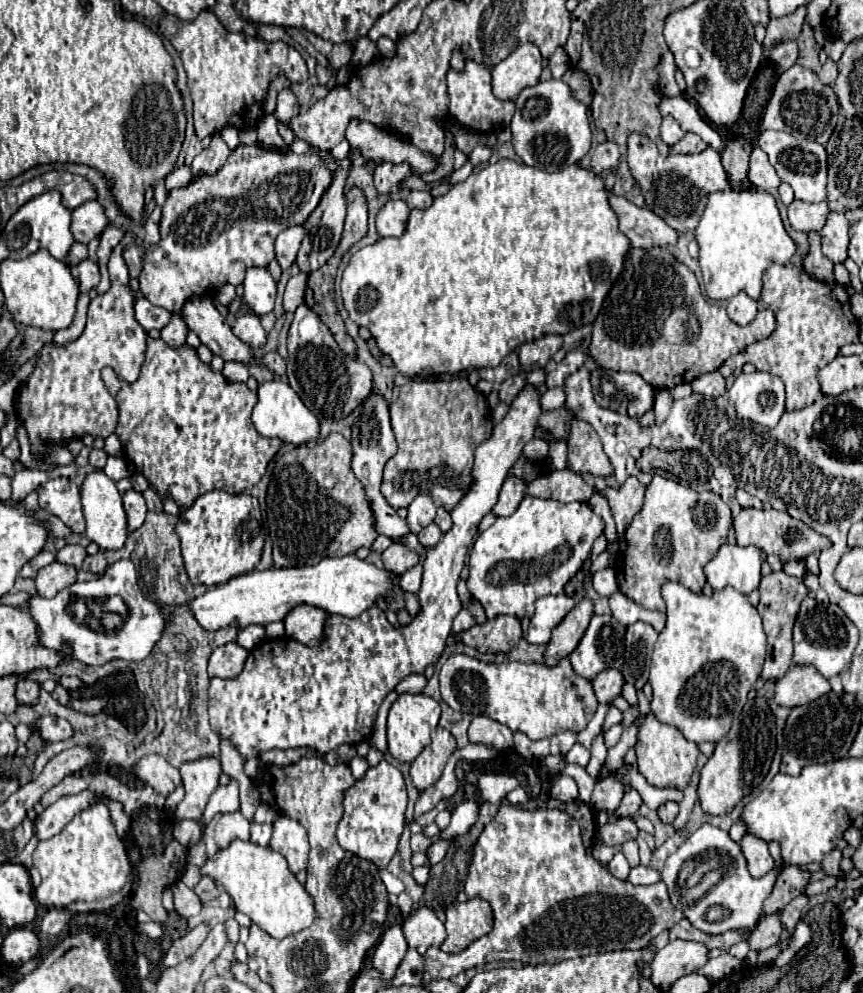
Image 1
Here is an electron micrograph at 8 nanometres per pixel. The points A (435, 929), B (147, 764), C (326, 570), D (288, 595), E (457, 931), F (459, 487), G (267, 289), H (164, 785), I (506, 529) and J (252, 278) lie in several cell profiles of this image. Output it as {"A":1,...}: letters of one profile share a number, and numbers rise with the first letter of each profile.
{"A":1,"B":2,"C":3,"D":3,"E":4,"F":5,"G":6,"H":2,"I":7,"J":6}

